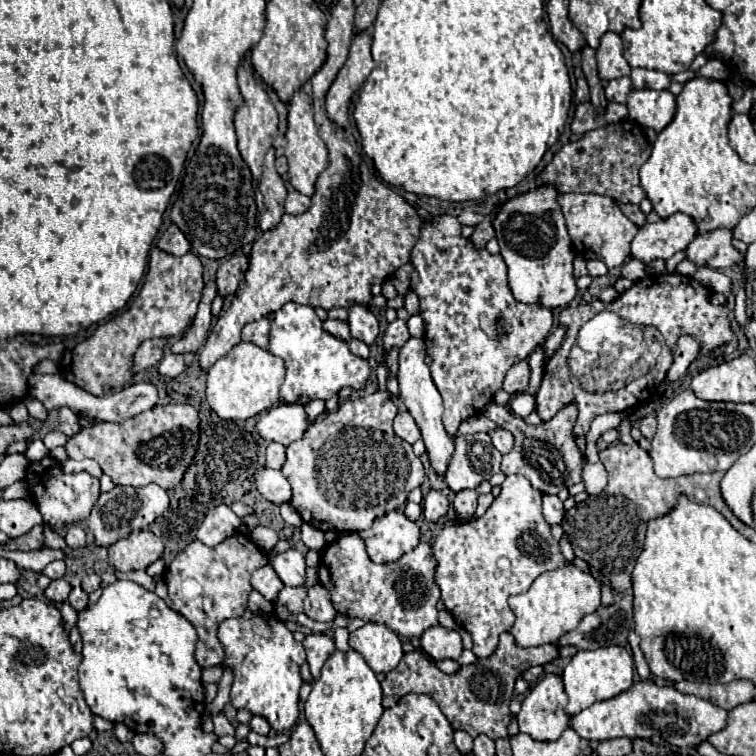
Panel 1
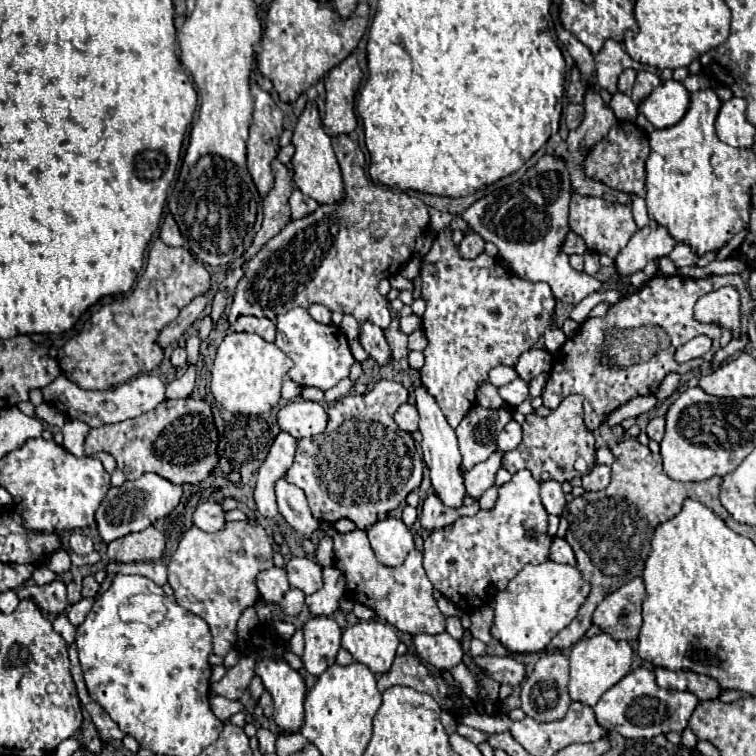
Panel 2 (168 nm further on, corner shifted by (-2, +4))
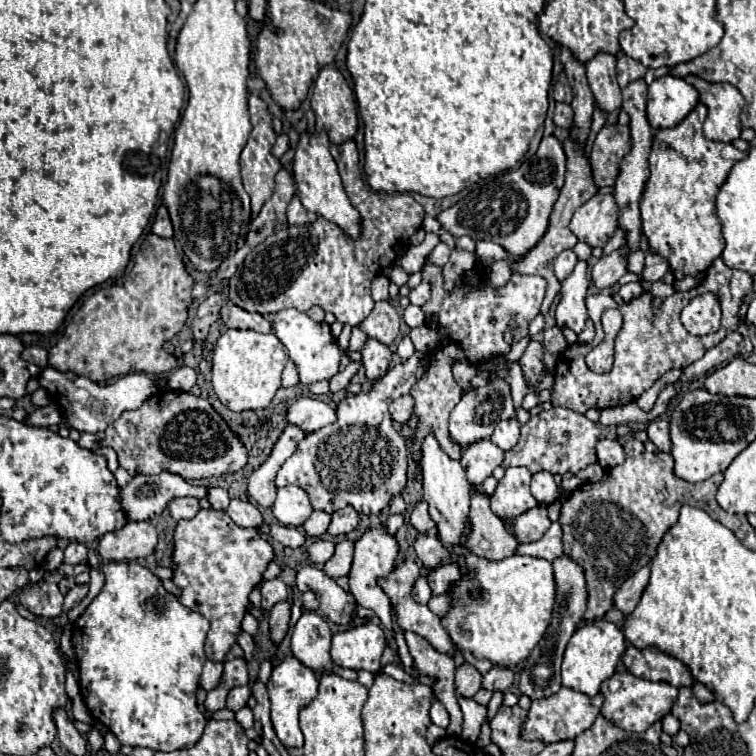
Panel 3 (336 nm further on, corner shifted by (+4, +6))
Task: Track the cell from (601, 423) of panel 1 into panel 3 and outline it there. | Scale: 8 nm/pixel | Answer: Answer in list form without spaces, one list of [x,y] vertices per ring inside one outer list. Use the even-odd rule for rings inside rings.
[[[604,439],[598,442],[596,444],[596,456],[598,456],[598,464],[604,470],[624,462],[624,450],[622,450],[622,446],[618,444],[617,440]]]

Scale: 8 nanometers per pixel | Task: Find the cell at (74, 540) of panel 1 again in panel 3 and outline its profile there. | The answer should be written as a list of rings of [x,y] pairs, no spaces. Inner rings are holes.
[[[70,540],[70,544],[64,550],[64,562],[66,564],[82,564],[82,562],[86,562],[86,546],[82,542]]]

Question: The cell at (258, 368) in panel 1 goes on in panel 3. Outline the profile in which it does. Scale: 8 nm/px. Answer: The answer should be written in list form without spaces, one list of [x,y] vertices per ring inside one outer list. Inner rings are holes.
[[[226,330],[212,354],[212,388],[220,402],[232,412],[268,408],[276,390],[280,388],[280,376],[288,362],[286,348],[274,334],[260,334],[254,330]]]

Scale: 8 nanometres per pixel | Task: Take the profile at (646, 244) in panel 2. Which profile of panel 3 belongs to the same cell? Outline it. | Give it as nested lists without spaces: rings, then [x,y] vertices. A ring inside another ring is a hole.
[[[626,244],[614,250],[612,254],[602,256],[592,268],[592,280],[596,288],[602,290],[612,288],[628,272],[628,258],[630,258],[630,248]]]

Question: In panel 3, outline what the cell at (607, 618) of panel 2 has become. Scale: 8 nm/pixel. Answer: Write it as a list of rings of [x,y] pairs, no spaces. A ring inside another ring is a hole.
[[[650,566],[640,568],[634,576],[630,576],[616,592],[614,592],[614,608],[624,614],[624,620],[634,612],[640,602],[640,596],[648,584]]]

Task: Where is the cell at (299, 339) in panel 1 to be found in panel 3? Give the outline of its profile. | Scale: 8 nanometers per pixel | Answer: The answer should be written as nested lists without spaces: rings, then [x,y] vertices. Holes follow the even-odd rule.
[[[286,308],[274,316],[272,326],[274,326],[274,336],[286,346],[290,360],[296,364],[302,384],[330,380],[332,376],[338,374],[342,354],[340,354],[338,344],[330,332],[330,326],[326,322],[314,322],[308,318],[308,314],[296,310],[296,308]]]

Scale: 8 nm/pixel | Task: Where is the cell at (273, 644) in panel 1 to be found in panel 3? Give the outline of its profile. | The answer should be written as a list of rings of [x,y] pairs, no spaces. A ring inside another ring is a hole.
[[[286,658],[282,664],[274,666],[272,676],[268,680],[268,696],[272,702],[272,724],[274,724],[274,732],[280,738],[280,742],[290,748],[290,746],[302,746],[302,730],[298,726],[298,712],[302,706],[306,706],[306,702],[310,702],[314,698],[314,694],[318,692],[318,680],[316,674],[306,668],[304,664],[300,664],[296,658]]]

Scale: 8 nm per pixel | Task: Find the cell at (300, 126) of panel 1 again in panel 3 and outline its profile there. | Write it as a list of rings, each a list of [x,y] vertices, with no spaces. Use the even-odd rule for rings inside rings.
[[[320,130],[314,134],[310,134],[310,132],[300,134],[300,142],[298,142],[296,154],[294,154],[294,180],[296,180],[296,188],[298,188],[298,198],[306,210],[316,212],[318,216],[338,224],[342,230],[346,230],[346,234],[350,238],[356,238],[360,234],[360,214],[350,204],[350,200],[344,192],[336,162],[328,148],[330,148],[330,142],[328,142],[326,130]]]

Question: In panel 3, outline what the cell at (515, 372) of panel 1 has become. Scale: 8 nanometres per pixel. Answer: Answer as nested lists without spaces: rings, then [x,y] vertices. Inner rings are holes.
[[[530,340],[530,344],[526,346],[526,350],[524,350],[522,358],[520,358],[520,366],[522,366],[522,372],[524,372],[524,376],[526,376],[526,380],[530,384],[540,382],[542,372],[544,372],[544,364],[542,364],[542,344],[540,342]]]

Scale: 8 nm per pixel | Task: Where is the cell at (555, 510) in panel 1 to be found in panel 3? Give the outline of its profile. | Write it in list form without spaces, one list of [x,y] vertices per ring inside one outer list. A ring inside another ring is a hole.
[[[538,472],[532,474],[532,486],[530,486],[532,496],[542,504],[542,506],[550,506],[552,502],[558,500],[558,486],[552,478],[550,472]]]

